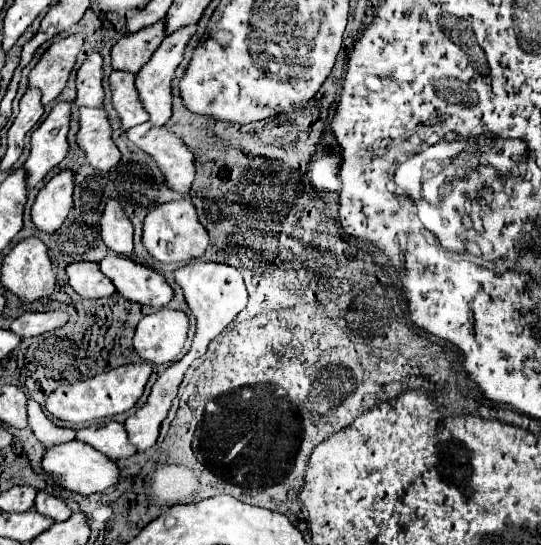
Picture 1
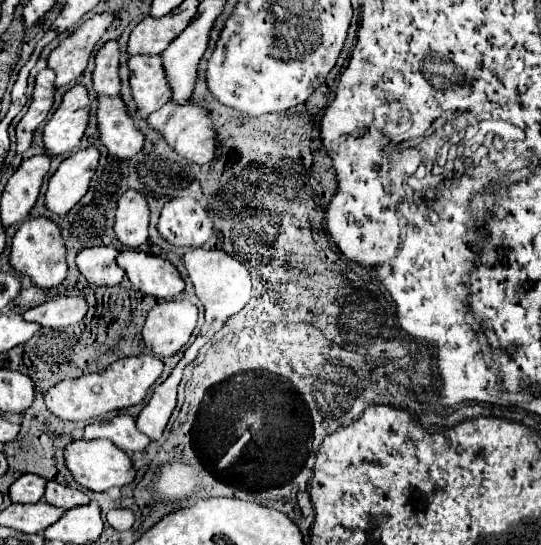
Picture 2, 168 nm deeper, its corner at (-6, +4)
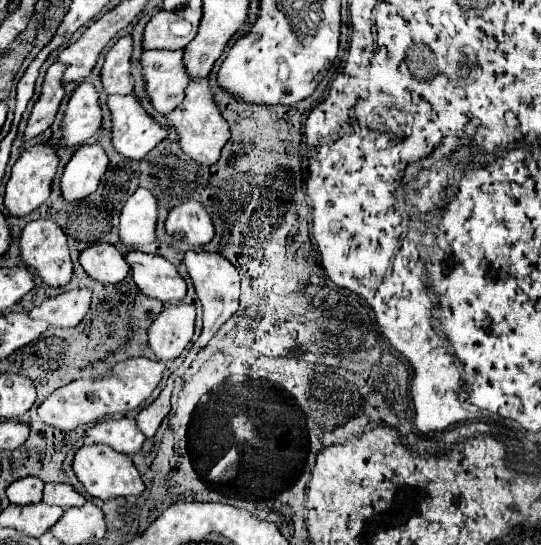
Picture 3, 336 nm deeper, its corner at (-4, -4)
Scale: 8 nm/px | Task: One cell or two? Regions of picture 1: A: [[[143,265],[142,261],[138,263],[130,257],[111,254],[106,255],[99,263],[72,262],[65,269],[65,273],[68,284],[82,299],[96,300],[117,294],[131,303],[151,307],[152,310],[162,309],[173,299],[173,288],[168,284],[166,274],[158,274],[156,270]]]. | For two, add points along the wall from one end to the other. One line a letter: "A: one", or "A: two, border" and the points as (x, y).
A: two, border (99, 263), (99, 270), (111, 281), (116, 293)

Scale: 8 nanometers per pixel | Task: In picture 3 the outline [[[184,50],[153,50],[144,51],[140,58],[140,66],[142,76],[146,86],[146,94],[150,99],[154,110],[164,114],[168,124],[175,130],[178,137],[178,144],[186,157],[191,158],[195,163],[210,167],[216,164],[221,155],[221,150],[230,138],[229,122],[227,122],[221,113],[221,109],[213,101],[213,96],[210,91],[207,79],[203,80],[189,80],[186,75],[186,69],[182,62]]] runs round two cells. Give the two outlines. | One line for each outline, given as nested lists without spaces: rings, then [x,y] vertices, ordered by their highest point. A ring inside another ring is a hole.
[[[184,50],[144,51],[140,58],[146,94],[154,110],[160,114],[172,112],[182,103],[188,84],[182,62]]]
[[[207,79],[191,80],[188,84],[182,103],[176,106],[172,112],[165,114],[168,124],[175,130],[178,144],[186,157],[195,163],[210,167],[216,164],[221,155],[221,150],[230,138],[229,122],[221,113],[221,109],[213,101]]]

